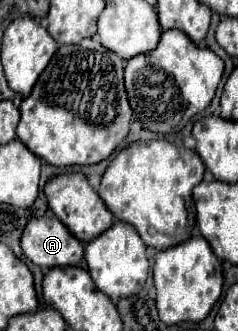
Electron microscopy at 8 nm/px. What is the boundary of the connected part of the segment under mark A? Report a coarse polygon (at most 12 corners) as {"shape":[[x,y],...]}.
{"shape":[[55,216],[31,218],[21,248],[42,269],[75,266],[83,244]]}

